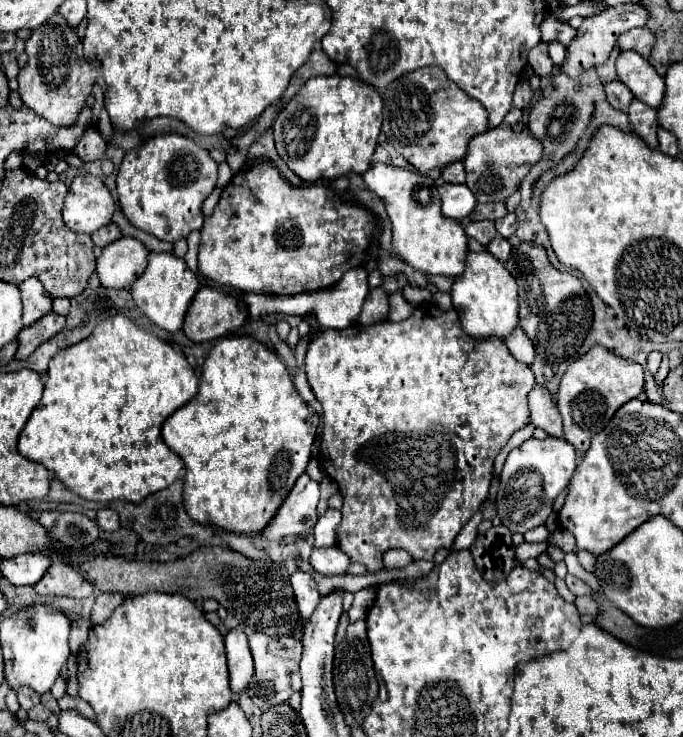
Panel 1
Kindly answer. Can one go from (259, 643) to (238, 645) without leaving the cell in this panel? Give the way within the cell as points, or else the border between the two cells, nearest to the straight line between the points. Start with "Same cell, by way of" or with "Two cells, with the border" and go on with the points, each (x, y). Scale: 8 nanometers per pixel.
Two cells, with the border (246, 692), (248, 690), (249, 682), (252, 680), (255, 671), (253, 657), (249, 648), (248, 637)

